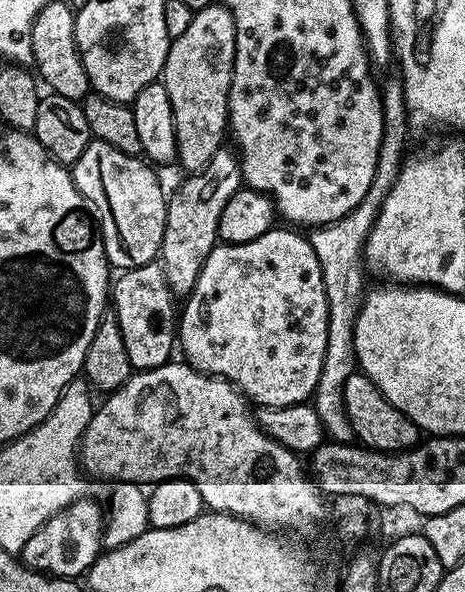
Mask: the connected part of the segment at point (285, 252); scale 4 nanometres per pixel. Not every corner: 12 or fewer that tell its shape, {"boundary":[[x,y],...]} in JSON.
{"boundary":[[305,235],[215,244],[185,363],[263,408],[307,403],[328,298]]}

